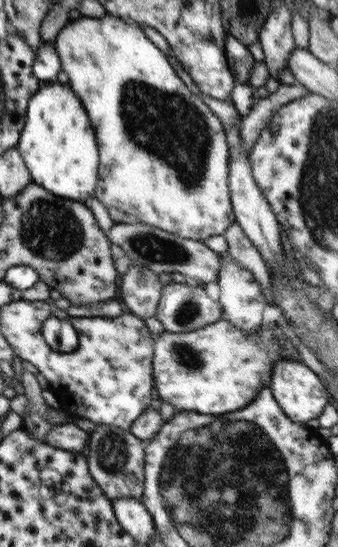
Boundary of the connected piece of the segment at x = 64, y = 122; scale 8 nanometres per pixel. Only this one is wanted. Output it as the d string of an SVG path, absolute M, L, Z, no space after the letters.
M57 80L43 84L38 92L30 97L25 113L25 126L16 148L30 171L32 181L53 196L81 203L95 197L94 190L98 182L98 144L86 109L68 84L62 84Z

